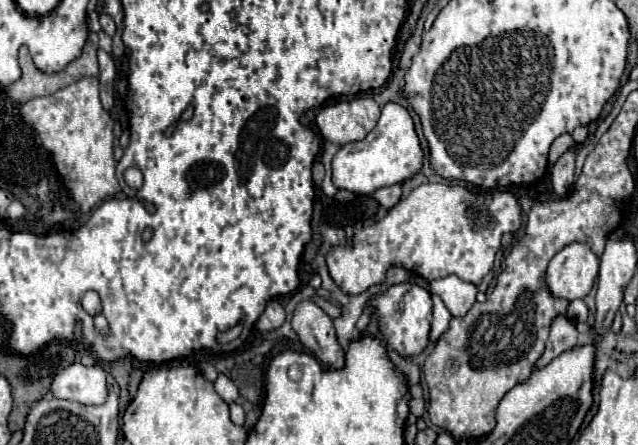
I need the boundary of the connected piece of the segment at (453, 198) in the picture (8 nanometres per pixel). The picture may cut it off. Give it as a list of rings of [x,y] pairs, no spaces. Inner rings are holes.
[[[427,183],[413,189],[413,193],[407,199],[399,201],[393,209],[389,209],[387,215],[377,223],[365,229],[357,229],[349,245],[331,247],[325,261],[327,261],[329,275],[347,295],[359,295],[373,285],[383,285],[385,273],[389,271],[389,267],[403,267],[429,281],[457,273],[459,279],[479,285],[481,279],[493,267],[495,255],[501,249],[503,235],[511,231],[515,233],[519,229],[521,229],[521,209],[517,205],[517,195],[497,189],[497,191],[489,191],[485,197],[479,191],[469,191],[467,187],[461,187],[461,185]]]

